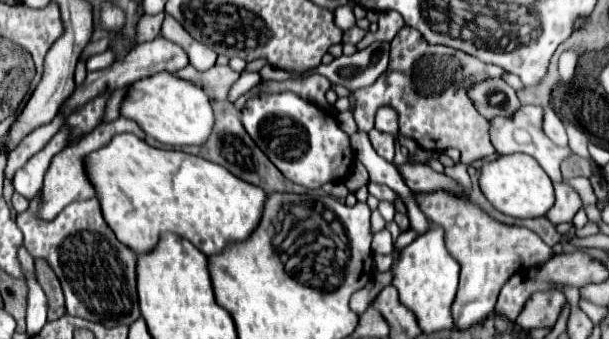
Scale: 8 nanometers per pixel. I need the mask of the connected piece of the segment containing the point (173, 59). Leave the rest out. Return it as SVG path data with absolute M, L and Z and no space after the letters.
M158 37L150 43L140 43L136 45L122 61L114 61L110 67L106 69L100 69L100 71L92 71L86 75L84 83L78 85L74 89L74 93L64 101L62 109L60 109L60 115L66 119L70 113L74 113L74 109L80 109L82 105L86 105L86 101L92 101L94 97L102 95L102 93L110 93L114 89L122 89L138 79L144 79L144 77L150 77L154 73L160 73L160 71L170 71L170 73L176 73L180 71L182 67L186 67L190 61L188 61L188 55L182 47L174 45L172 41L166 41L164 37Z

